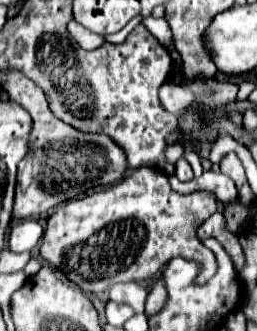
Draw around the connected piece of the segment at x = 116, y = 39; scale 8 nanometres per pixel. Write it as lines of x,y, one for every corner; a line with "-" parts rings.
135,18
135,20
131,20
131,22
129,22
129,24
127,24
127,26
125,26
119,32
106,35
106,41
114,44
124,42
127,36
131,33
131,30
133,30
133,28
139,24
139,20
143,20
143,18

